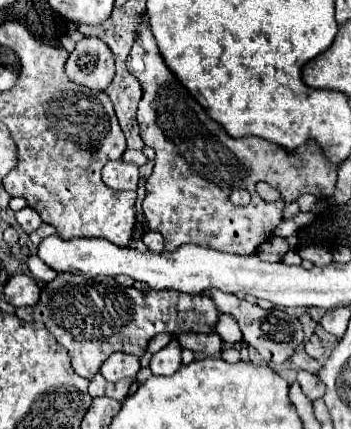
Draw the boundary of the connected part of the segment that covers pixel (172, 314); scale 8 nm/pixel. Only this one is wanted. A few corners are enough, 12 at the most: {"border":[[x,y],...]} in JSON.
{"border":[[58,274],[16,308],[42,322],[88,380],[112,352],[212,332],[204,292]]}

